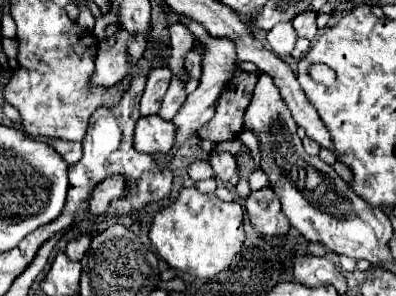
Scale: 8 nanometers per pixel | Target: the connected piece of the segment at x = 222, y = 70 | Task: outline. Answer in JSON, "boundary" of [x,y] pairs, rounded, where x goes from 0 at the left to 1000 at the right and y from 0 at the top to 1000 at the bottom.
{"boundary":[[[475,68],[475,95],[490,108],[490,122],[515,149],[515,203],[510,203],[510,264],[505,264],[505,291],[490,318],[480,318],[460,358],[460,372],[444,385],[444,399],[434,405],[444,419],[444,493],[434,507],[434,520],[465,486],[465,473],[490,453],[500,432],[510,432],[535,392],[540,392],[540,372],[545,372],[545,351],[551,351],[551,331],[561,318],[561,304],[586,277],[591,250],[596,250],[596,230],[601,230],[601,196],[596,196],[596,162],[591,162],[591,142],[576,135],[576,128],[530,128],[525,122],[525,101],[515,101],[510,81],[490,74],[490,68]]]}

